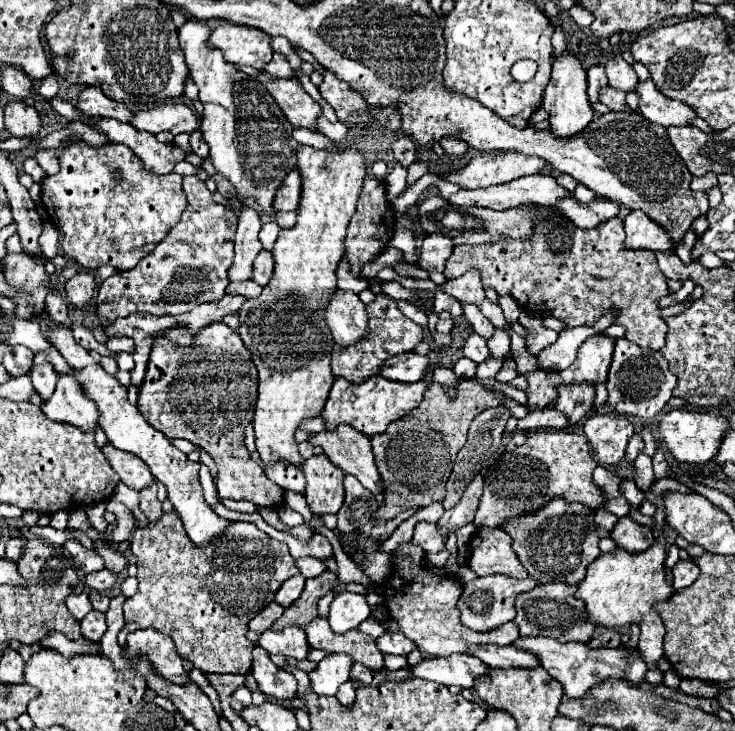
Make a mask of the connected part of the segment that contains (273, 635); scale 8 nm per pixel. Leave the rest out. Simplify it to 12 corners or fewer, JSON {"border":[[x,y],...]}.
{"border":[[300,626],[268,630],[258,642],[268,654],[304,660],[310,652]]}

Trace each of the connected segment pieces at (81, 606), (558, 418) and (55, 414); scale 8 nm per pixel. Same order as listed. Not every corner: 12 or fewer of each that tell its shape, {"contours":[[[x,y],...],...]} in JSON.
{"contours":[[[86,592],[66,598],[70,614],[76,620],[92,610]],[[556,408],[528,412],[518,420],[520,432],[568,428],[566,414]],[[68,374],[40,408],[50,420],[96,432],[96,404]]]}

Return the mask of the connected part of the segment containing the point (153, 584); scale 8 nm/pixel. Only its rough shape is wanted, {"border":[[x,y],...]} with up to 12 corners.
{"border":[[174,510],[136,528],[126,622],[204,674],[244,676],[248,622],[300,574],[234,522],[206,548]]}

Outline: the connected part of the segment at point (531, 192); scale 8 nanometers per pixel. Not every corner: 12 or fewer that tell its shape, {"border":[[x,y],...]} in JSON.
{"border":[[546,174],[460,190],[452,206],[552,206],[566,190]]}

